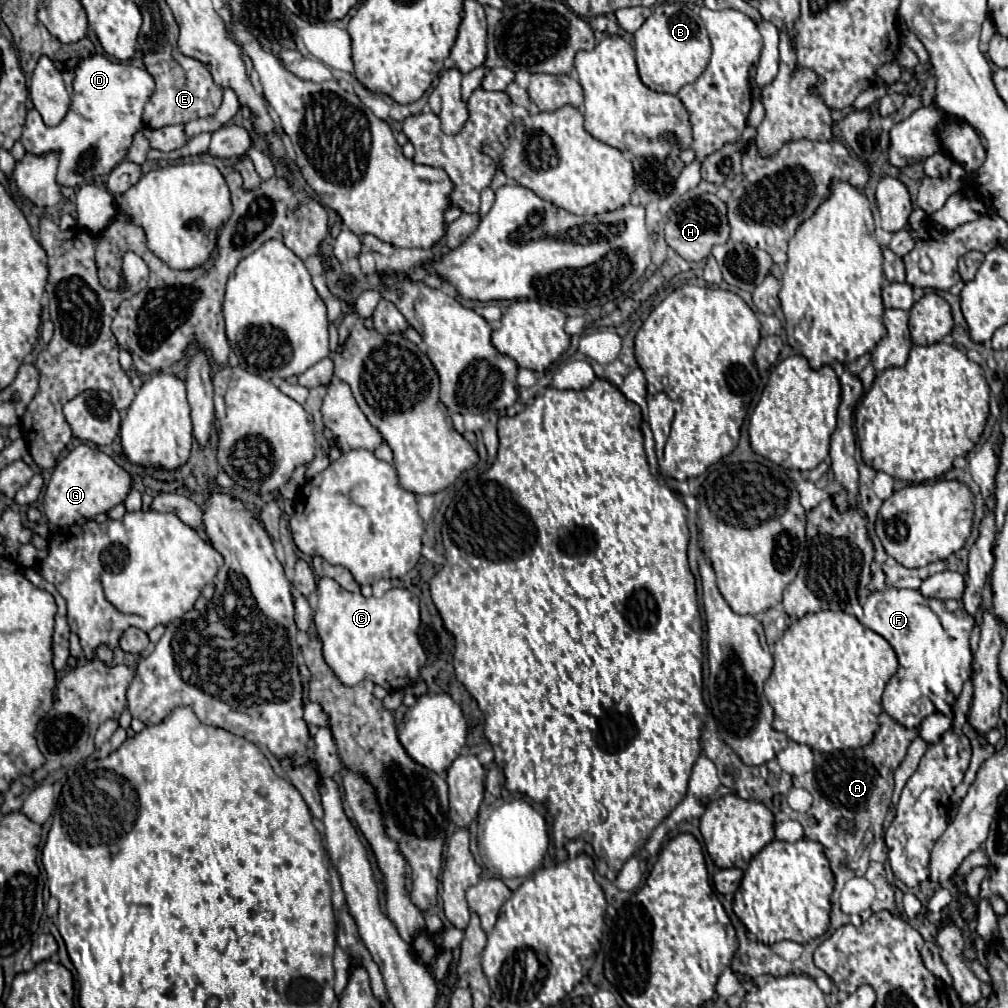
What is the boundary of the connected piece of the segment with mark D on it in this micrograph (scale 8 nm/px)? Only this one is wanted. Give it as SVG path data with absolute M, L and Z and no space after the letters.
M95 54L83 60L75 70L73 100L65 120L59 126L45 126L37 110L27 112L21 144L29 154L59 154L57 184L75 188L91 184L97 176L109 174L129 152L133 134L143 126L141 114L147 98L153 94L155 82L147 70L121 64Z

